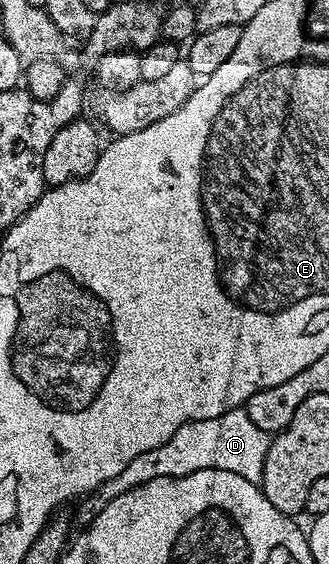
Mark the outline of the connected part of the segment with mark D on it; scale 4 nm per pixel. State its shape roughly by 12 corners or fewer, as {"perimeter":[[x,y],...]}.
{"perimeter":[[244,407],[187,422],[76,505],[76,527],[155,478],[231,470],[260,485],[270,433]]}

